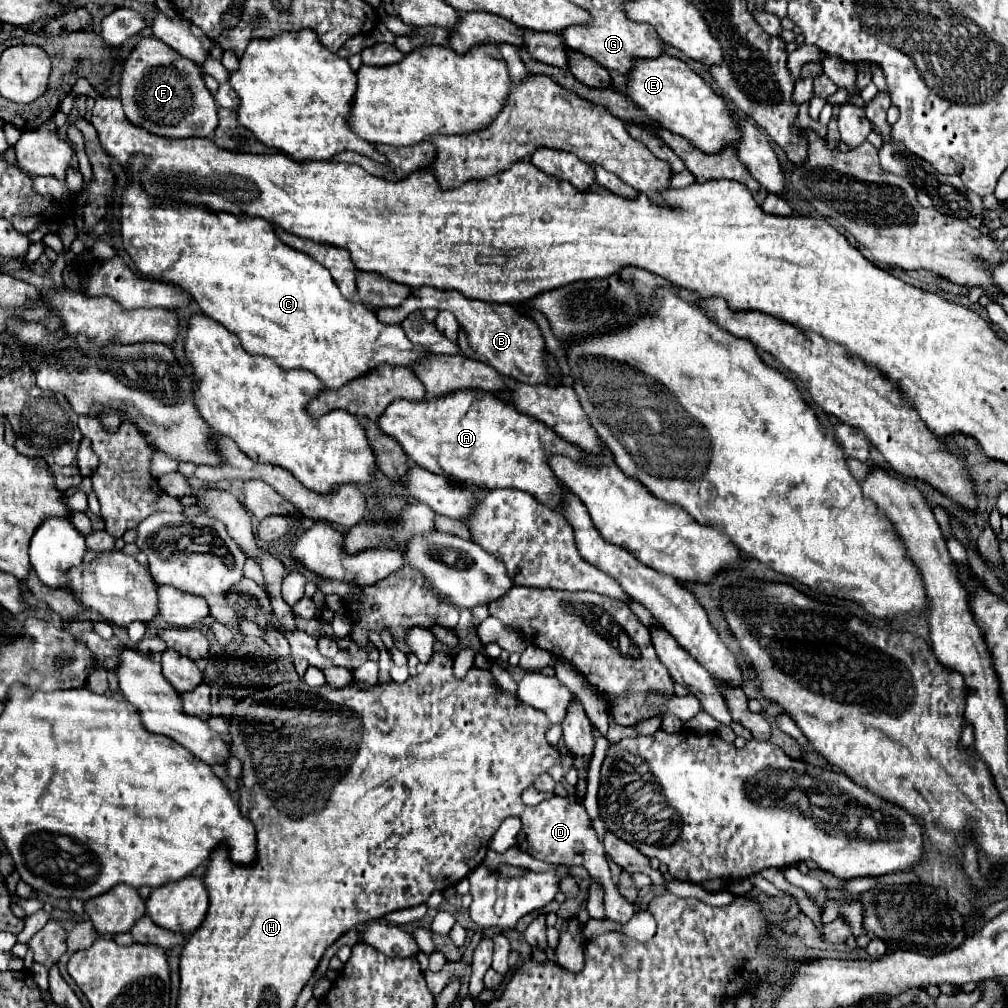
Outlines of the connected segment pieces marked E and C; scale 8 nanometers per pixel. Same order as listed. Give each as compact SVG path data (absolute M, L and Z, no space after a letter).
M661 55L653 61L639 59L629 73L629 97L651 119L661 123L665 129L687 137L703 151L717 153L741 139L741 131L737 129L731 107L681 59L669 55Z
M135 155L131 171L127 171L129 185L127 185L125 193L123 193L123 207L121 207L121 233L123 233L125 251L131 255L133 263L137 265L137 269L143 275L155 277L159 281L169 281L169 283L179 285L181 289L189 291L191 297L197 301L197 305L203 309L203 313L207 317L219 321L221 325L225 325L231 333L235 333L239 337L239 341L245 347L245 351L249 351L251 355L267 355L267 357L275 359L277 365L283 367L283 369L307 369L307 371L313 371L323 381L323 385L327 389L341 389L345 383L349 383L349 381L353 381L357 377L363 377L363 375L375 371L381 365L413 369L419 363L421 357L431 355L425 347L411 343L407 339L407 335L405 335L401 325L385 325L363 303L345 299L341 295L341 291L337 291L337 285L331 281L329 271L325 271L325 267L321 267L319 263L313 263L313 259L309 259L307 255L301 255L301 253L293 251L289 245L281 243L281 239L275 233L275 227L269 221L265 221L265 219L245 219L245 217L235 217L235 215L229 215L229 213L217 215L217 213L213 213L213 211L209 211L205 207L185 207L185 203L159 203L159 201L153 201L149 195L145 197L145 191L139 185L139 171L141 171L143 163L145 163L145 157L143 155Z

